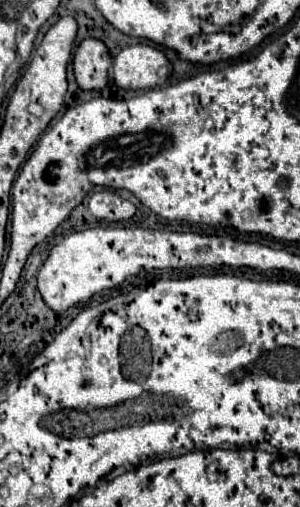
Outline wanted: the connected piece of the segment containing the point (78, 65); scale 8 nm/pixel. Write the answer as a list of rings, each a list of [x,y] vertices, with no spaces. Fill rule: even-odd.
[[[87,38],[79,44],[75,58],[73,58],[73,70],[77,84],[83,90],[101,90],[109,82],[109,68],[111,68],[113,56],[109,54],[107,46],[97,38]]]

